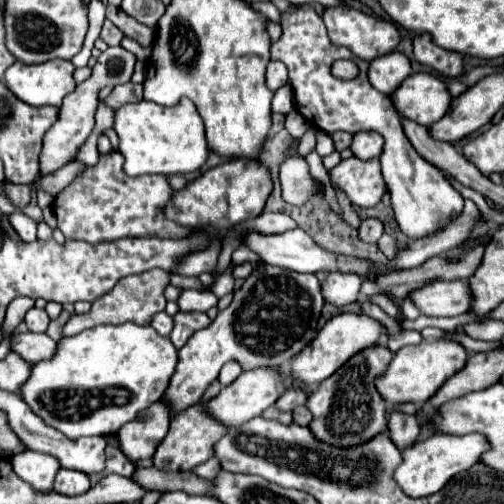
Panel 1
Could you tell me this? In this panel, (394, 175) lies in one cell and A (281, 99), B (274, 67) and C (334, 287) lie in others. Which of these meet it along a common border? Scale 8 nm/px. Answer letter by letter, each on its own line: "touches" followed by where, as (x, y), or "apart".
A: touches (293, 94)
B: touches (284, 65)
C: apart

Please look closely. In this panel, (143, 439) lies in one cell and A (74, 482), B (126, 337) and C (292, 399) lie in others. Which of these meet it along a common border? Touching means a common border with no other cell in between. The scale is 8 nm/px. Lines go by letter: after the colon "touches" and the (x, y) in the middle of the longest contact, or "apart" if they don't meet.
A: apart
B: touches (137, 415)
C: apart

